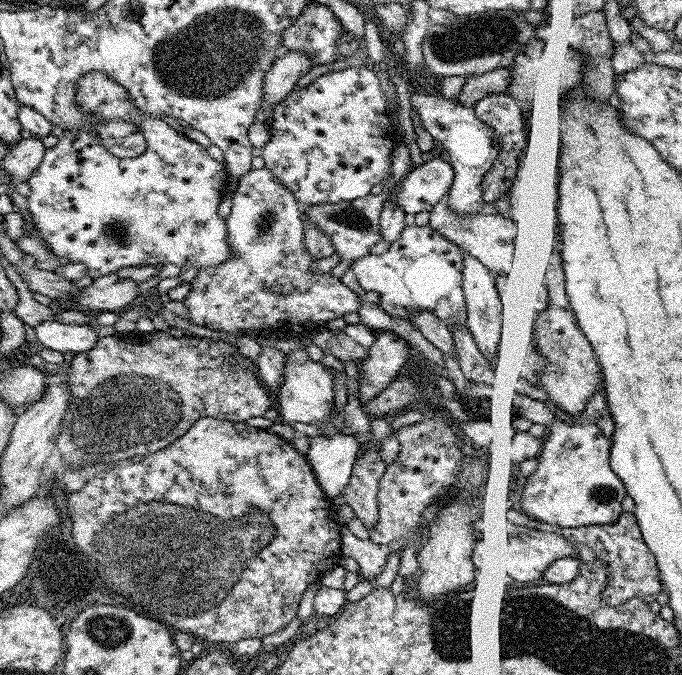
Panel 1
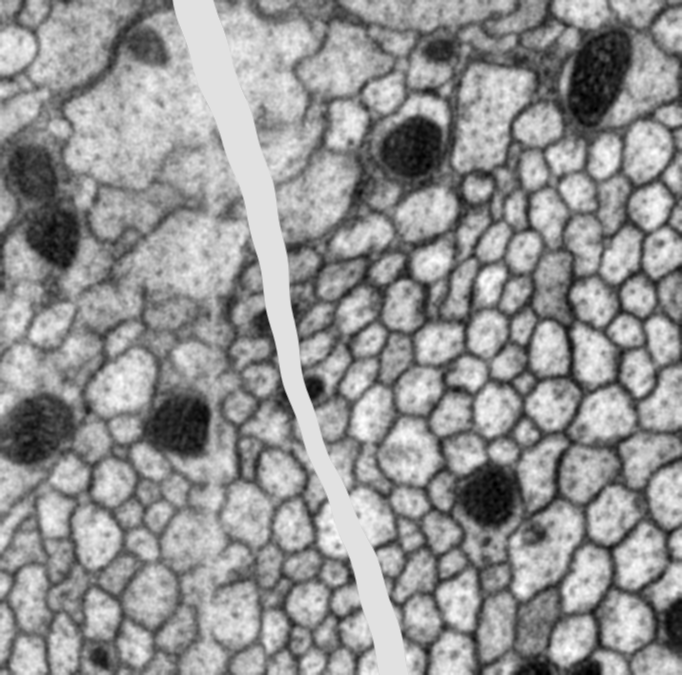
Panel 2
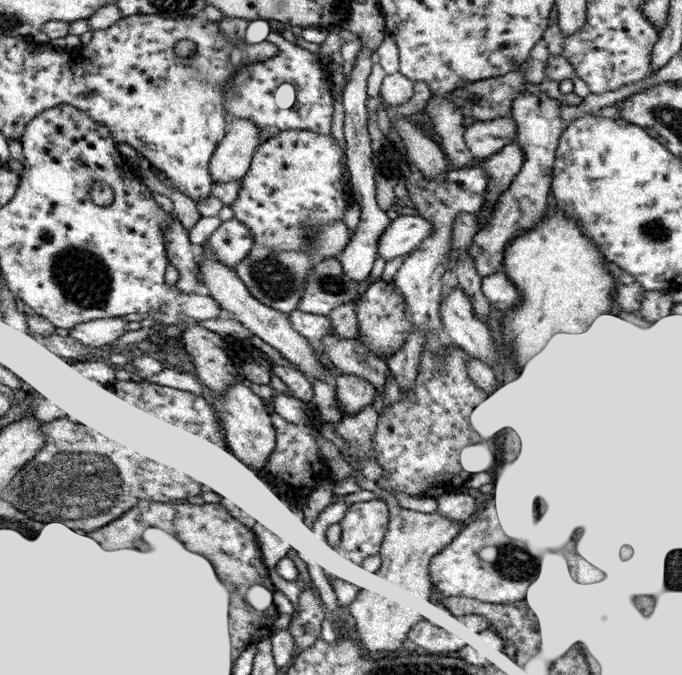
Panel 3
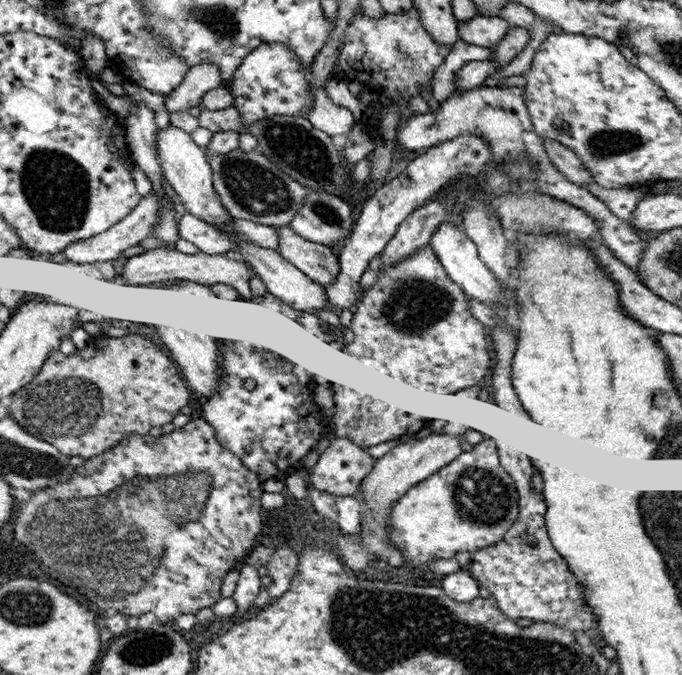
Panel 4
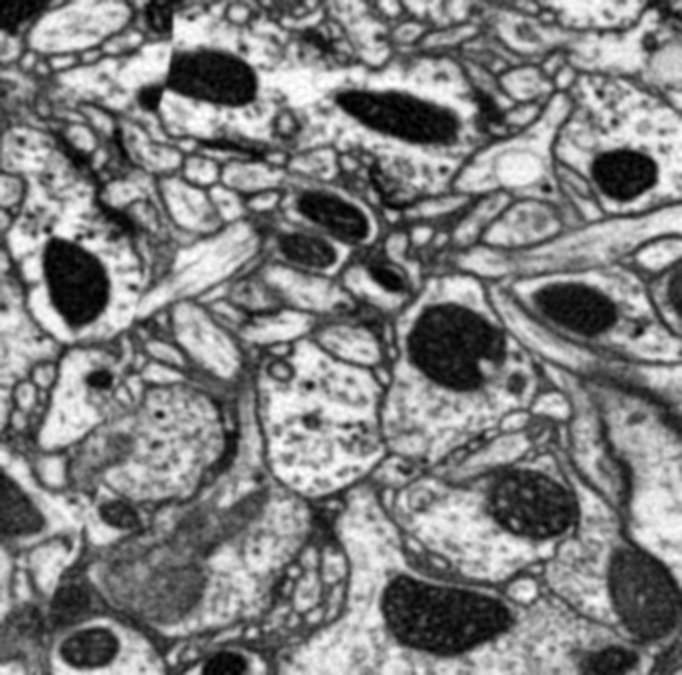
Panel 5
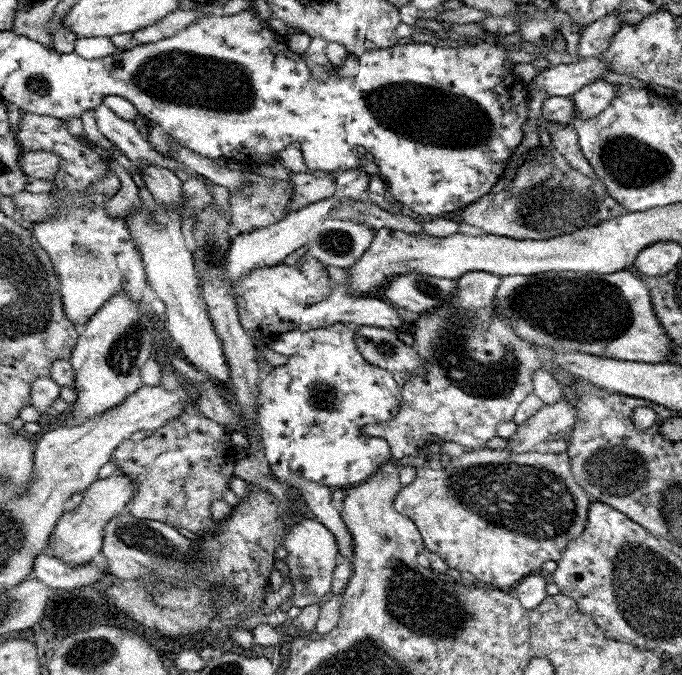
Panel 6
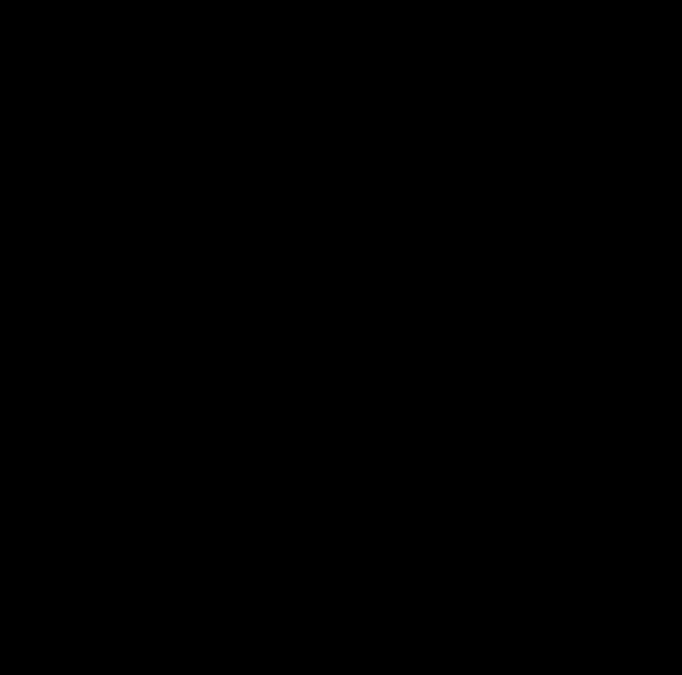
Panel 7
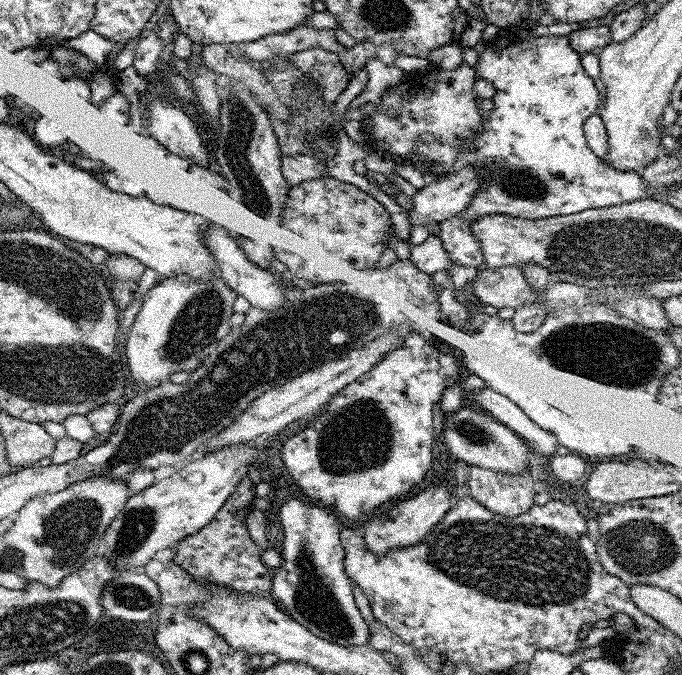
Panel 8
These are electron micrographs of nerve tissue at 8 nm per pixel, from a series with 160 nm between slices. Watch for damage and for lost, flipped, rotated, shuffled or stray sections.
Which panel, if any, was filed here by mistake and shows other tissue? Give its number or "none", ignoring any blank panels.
2

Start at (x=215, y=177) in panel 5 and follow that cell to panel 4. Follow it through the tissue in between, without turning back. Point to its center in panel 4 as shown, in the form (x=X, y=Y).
(x=200, y=80)

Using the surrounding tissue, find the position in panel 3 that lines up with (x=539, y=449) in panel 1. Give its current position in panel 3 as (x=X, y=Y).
(x=464, y=516)

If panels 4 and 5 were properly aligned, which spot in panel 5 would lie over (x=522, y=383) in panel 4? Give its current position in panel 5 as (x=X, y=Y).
(x=562, y=417)

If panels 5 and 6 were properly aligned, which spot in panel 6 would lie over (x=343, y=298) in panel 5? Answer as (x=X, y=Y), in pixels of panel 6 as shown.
(x=353, y=292)

